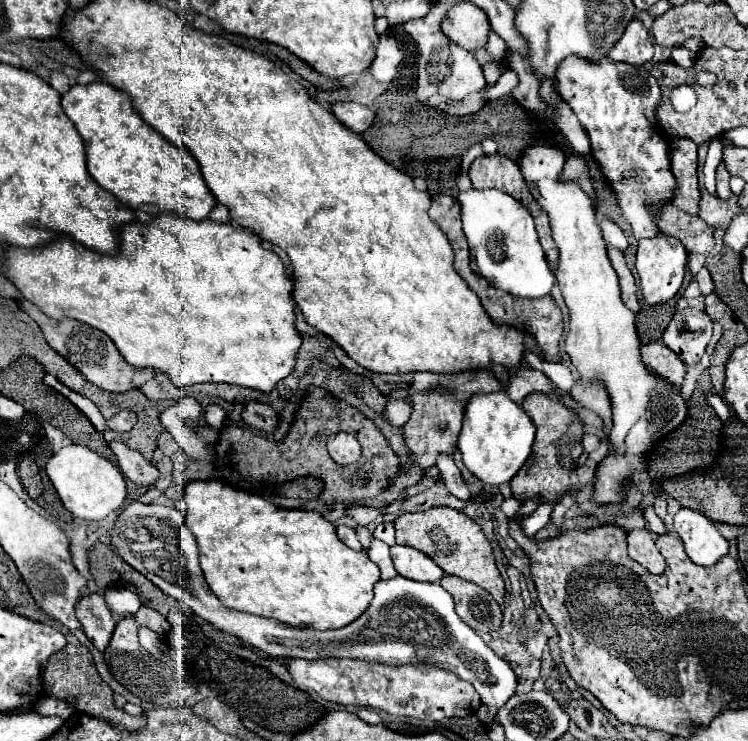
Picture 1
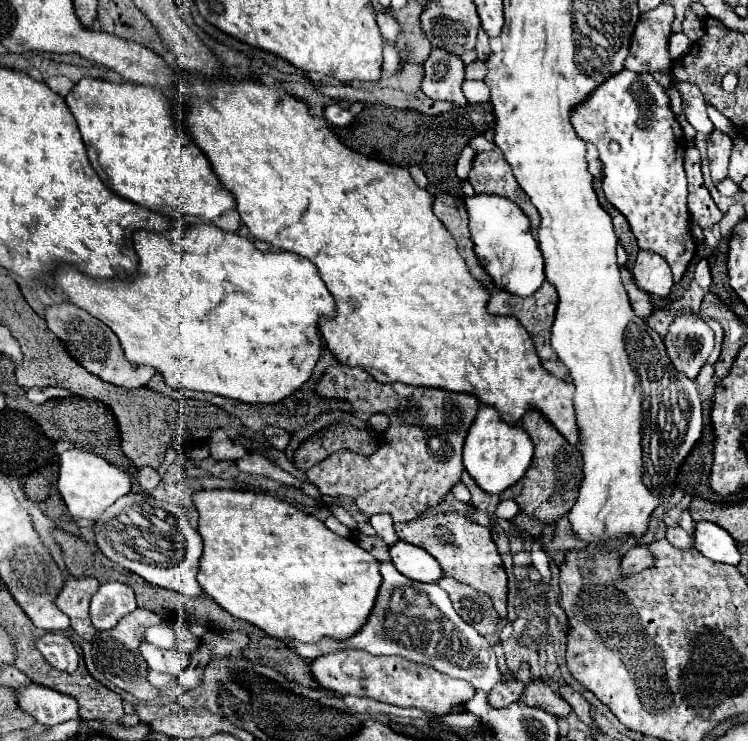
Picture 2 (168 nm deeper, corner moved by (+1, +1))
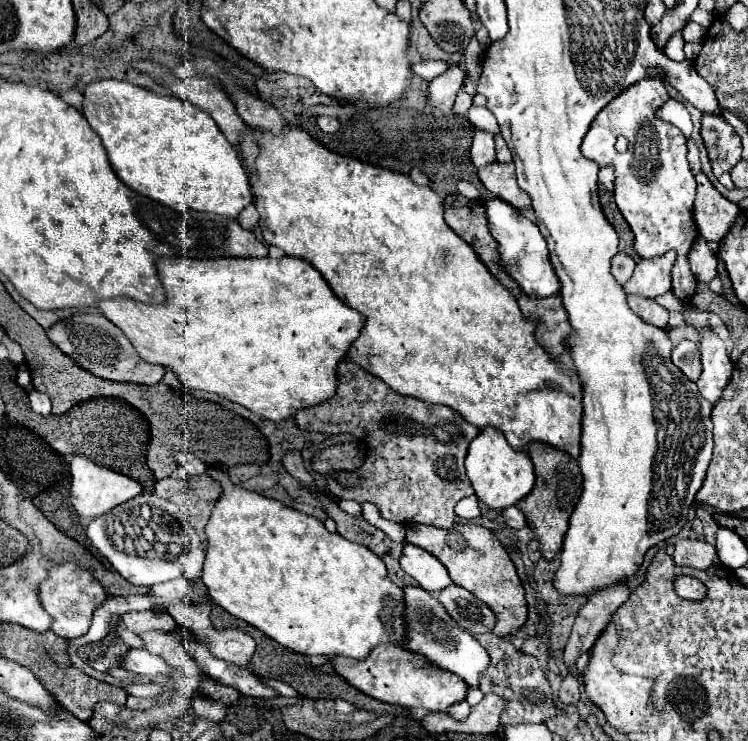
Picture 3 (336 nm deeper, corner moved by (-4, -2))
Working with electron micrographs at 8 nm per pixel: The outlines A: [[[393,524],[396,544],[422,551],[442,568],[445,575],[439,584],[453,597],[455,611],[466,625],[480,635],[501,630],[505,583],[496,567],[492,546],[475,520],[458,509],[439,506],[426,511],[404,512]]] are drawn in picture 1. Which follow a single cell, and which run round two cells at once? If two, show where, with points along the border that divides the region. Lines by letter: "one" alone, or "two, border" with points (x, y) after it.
A: two, border (445, 574), (453, 574), (475, 582), (500, 604)

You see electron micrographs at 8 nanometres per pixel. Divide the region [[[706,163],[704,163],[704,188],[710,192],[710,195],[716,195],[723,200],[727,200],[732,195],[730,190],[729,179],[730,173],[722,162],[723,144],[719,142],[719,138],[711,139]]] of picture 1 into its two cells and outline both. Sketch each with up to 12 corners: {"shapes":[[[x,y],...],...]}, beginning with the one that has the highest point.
{"shapes":[[[711,139],[704,163],[704,188],[716,197],[715,171],[723,144]],[[723,162],[715,171],[717,196],[727,200],[732,195],[730,173]]]}

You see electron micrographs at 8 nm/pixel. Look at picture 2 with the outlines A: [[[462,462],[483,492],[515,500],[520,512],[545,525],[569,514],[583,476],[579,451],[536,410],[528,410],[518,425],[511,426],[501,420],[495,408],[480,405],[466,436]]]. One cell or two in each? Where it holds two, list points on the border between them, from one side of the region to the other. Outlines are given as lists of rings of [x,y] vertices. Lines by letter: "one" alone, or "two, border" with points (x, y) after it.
A: two, border (519, 424), (532, 444), (532, 457), (524, 474), (500, 495)

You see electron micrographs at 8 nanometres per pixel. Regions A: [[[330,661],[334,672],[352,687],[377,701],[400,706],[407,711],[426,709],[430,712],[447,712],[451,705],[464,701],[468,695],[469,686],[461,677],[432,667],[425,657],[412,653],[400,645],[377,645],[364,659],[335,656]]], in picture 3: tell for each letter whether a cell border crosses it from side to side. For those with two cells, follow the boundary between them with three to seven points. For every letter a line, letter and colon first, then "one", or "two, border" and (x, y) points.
A: one

